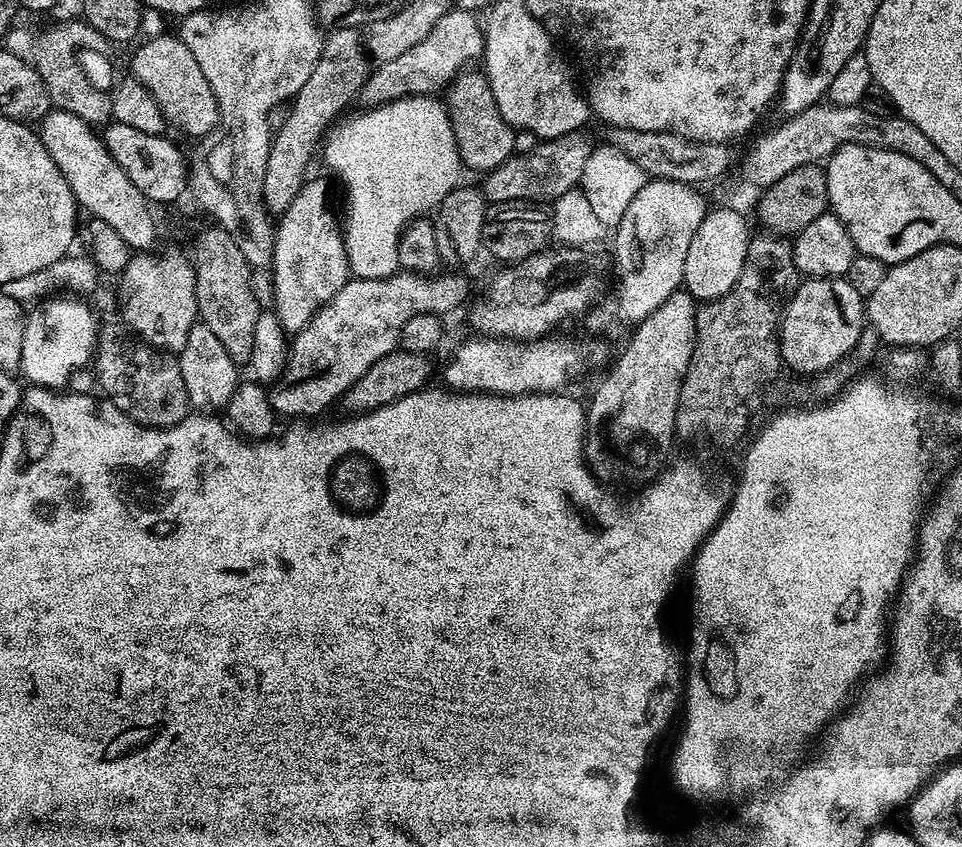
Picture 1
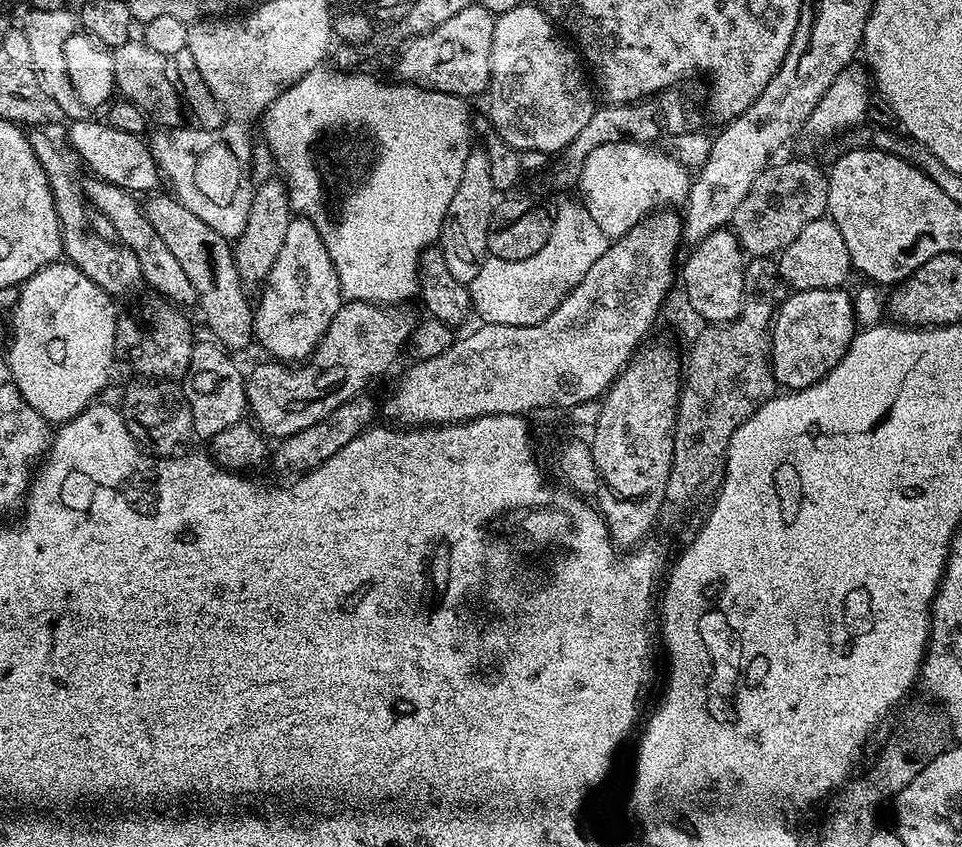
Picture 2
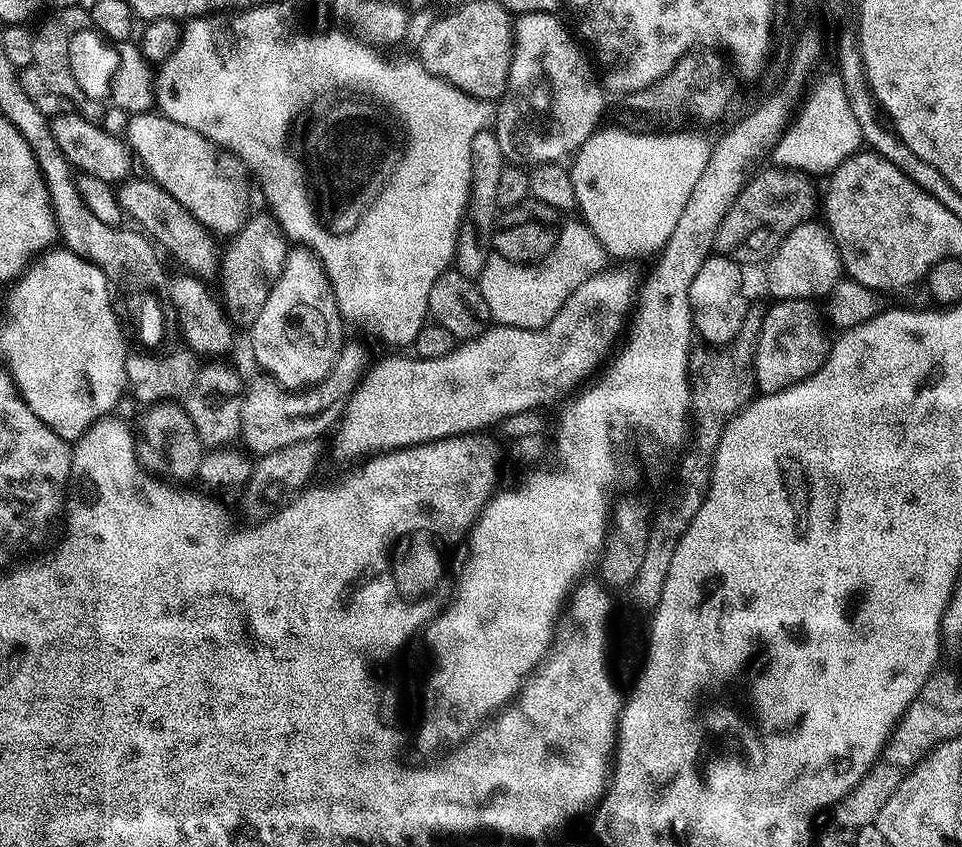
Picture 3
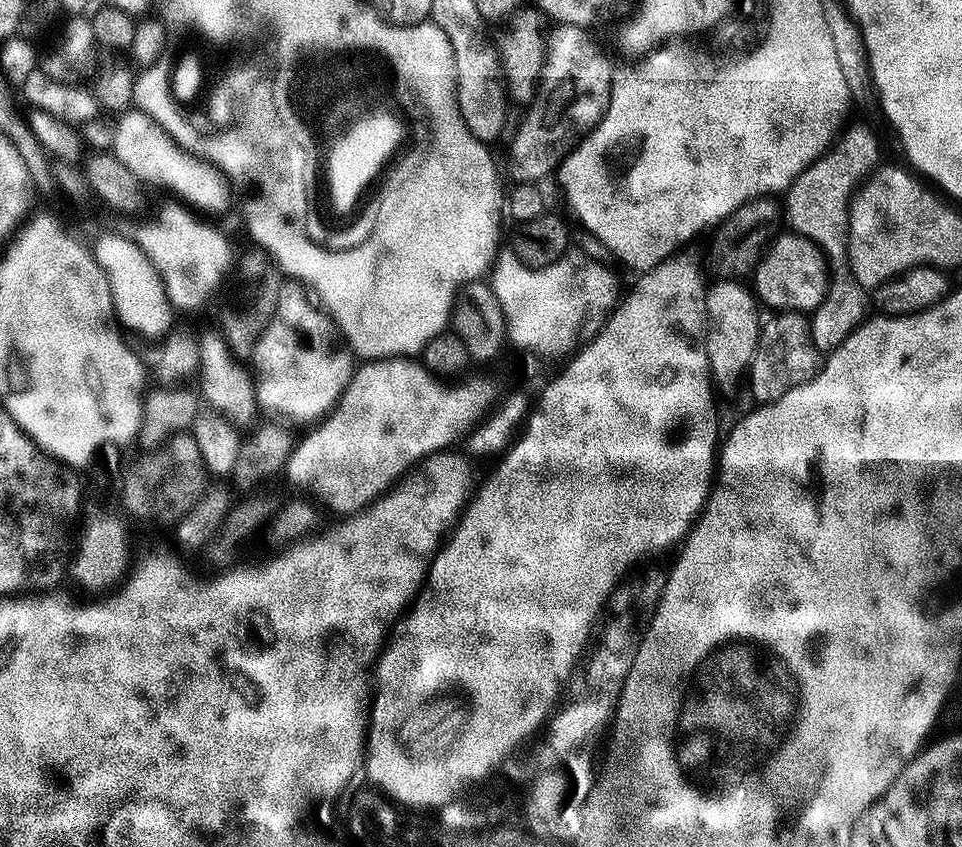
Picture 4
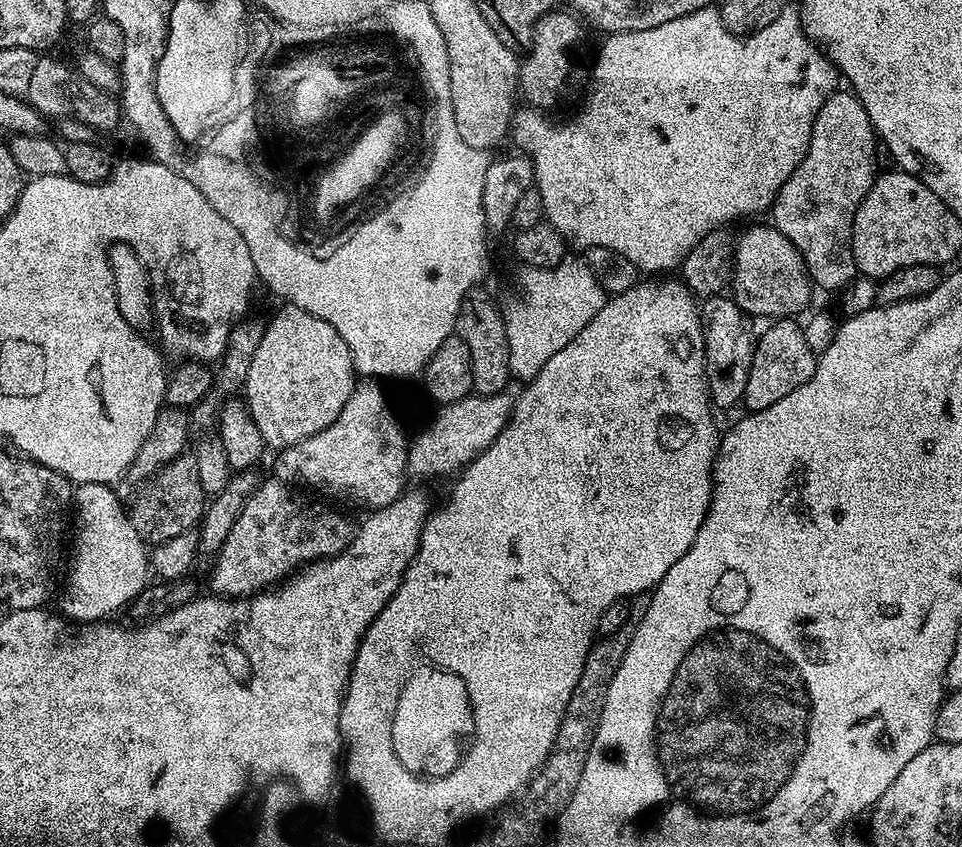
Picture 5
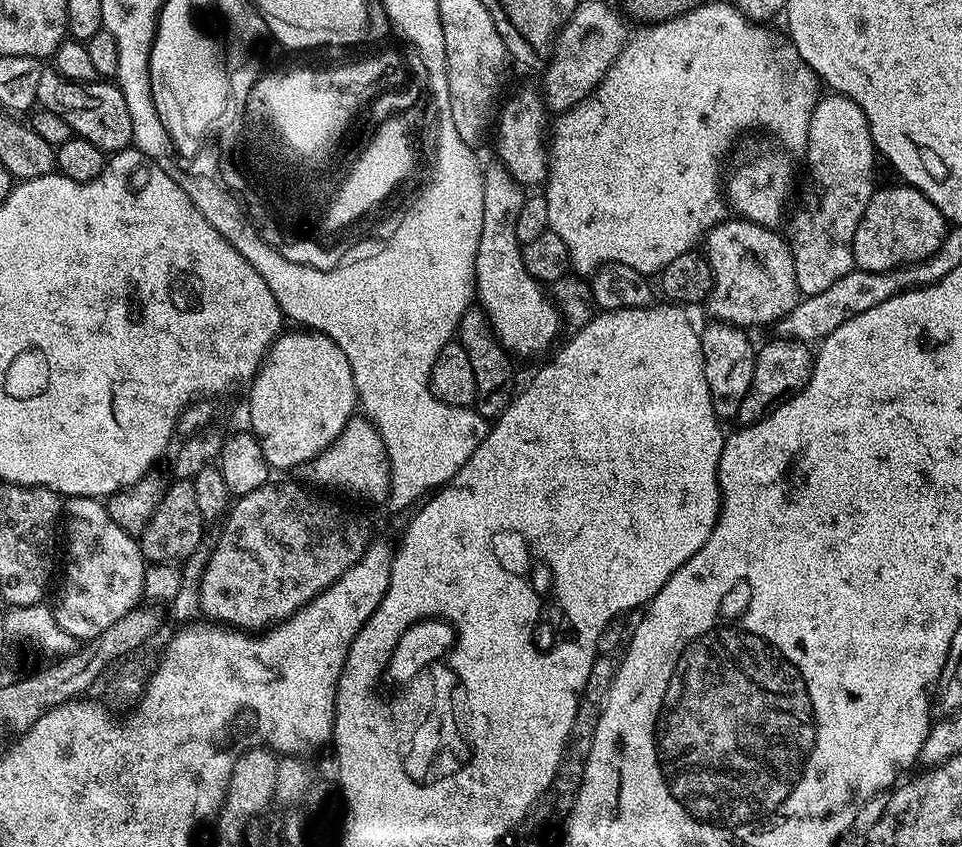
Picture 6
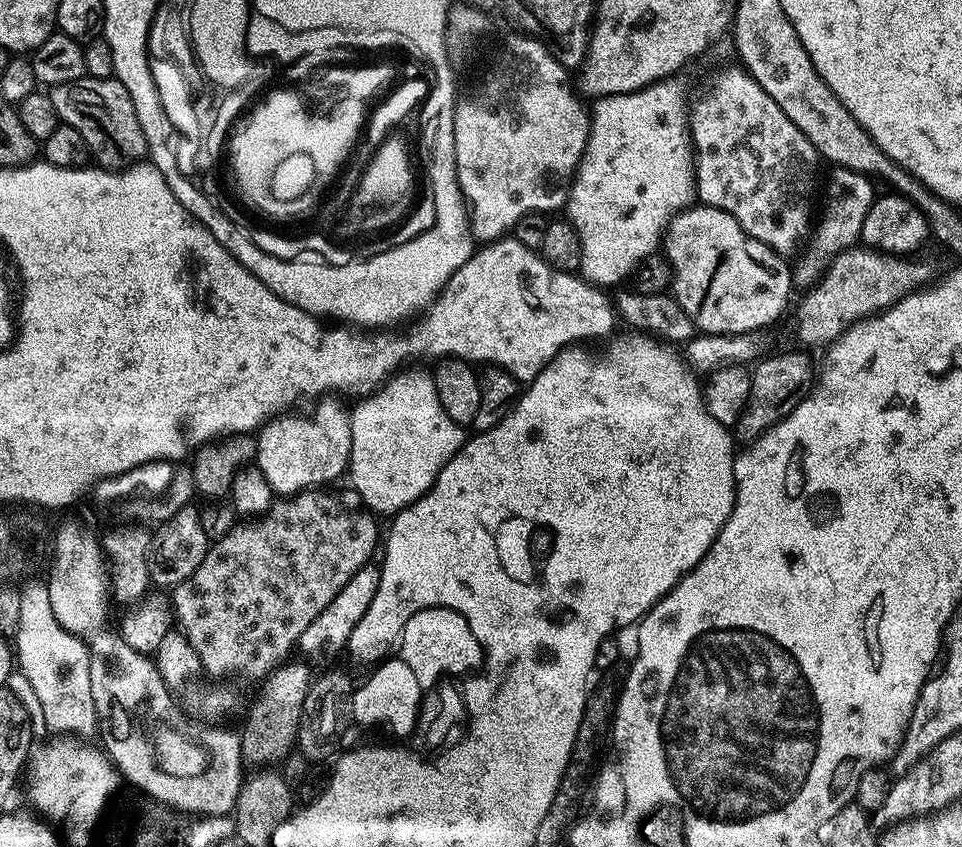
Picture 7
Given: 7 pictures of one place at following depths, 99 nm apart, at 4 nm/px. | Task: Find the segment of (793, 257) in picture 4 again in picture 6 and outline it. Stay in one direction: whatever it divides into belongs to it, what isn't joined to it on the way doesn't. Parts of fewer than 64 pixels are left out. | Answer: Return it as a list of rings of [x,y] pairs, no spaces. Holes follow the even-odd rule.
[[[732,219],[708,229],[702,244],[712,268],[712,291],[706,301],[706,309],[712,315],[709,317],[745,330],[753,330],[759,324],[775,325],[794,310],[801,295],[796,285],[792,249],[779,231],[764,228],[752,220]]]

